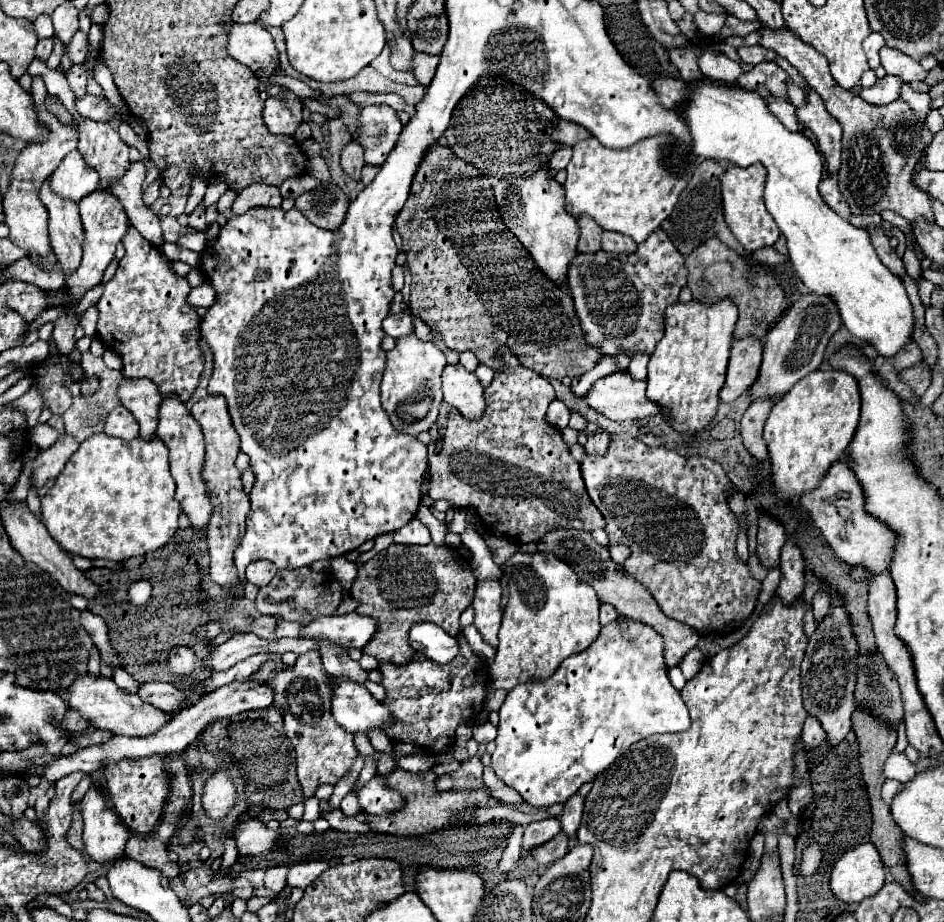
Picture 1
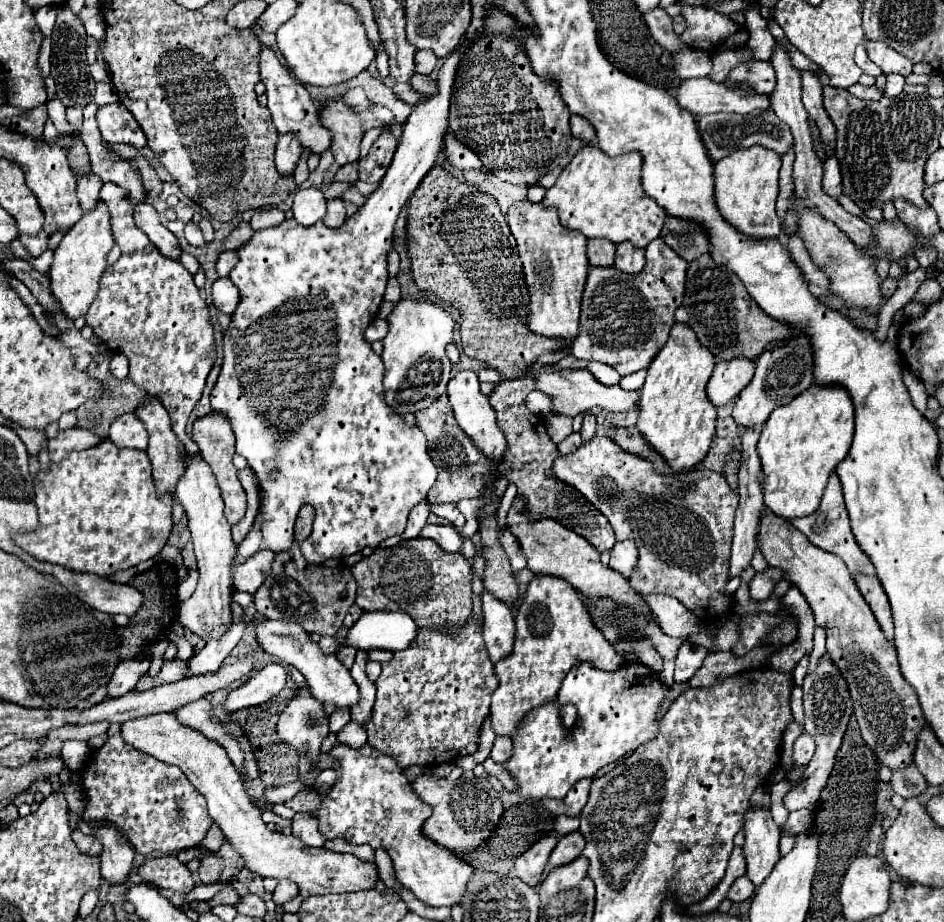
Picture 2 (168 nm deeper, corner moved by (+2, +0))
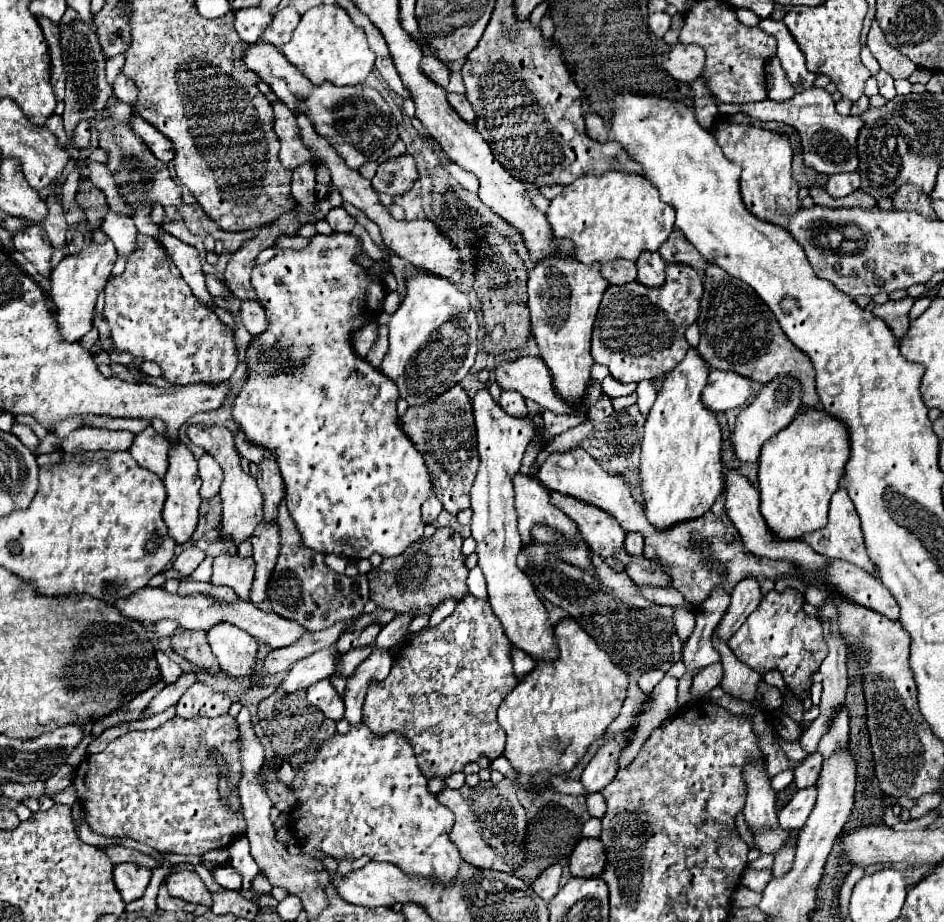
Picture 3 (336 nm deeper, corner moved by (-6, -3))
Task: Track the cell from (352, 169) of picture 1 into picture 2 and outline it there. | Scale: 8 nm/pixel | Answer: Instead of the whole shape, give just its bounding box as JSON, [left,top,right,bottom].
[321,98,363,166]

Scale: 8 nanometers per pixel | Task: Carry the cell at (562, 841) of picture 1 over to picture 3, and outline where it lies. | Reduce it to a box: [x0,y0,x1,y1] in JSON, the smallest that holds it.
[569,839,605,877]

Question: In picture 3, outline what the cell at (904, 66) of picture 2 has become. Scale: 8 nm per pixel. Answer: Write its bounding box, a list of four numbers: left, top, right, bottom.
[867,21,917,79]

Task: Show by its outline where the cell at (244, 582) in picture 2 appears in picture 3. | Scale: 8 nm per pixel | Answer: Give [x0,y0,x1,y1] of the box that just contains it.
[211,555,255,601]

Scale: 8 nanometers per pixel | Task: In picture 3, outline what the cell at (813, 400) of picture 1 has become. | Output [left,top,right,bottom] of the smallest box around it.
[759,409,849,541]

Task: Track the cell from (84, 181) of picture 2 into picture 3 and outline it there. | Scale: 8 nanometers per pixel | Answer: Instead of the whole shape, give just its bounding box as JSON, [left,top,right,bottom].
[101,211,139,257]

